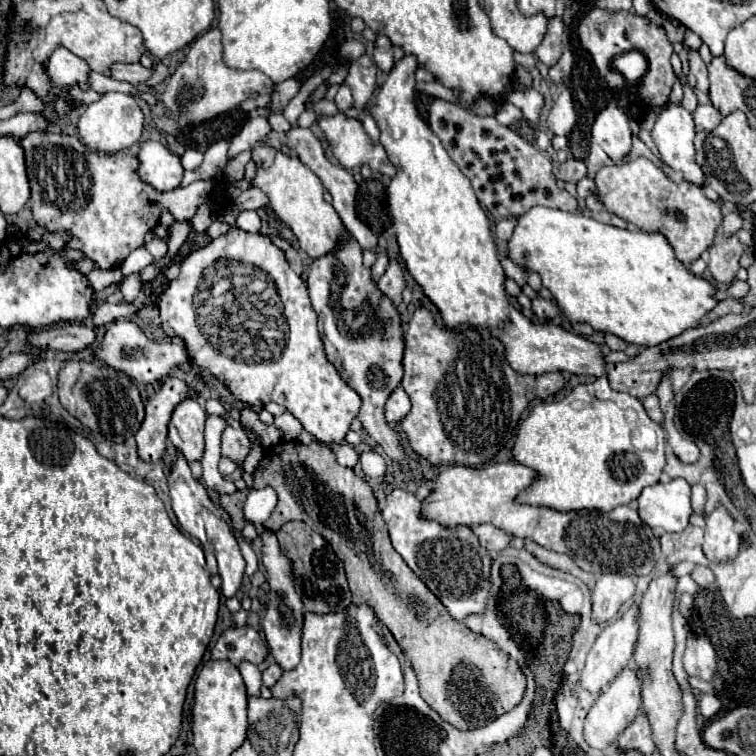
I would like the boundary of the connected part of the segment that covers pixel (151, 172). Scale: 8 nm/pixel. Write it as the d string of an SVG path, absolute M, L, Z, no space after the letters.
M147 141L141 145L139 153L139 177L153 185L159 191L169 191L181 185L183 167L181 159L173 155L167 147L155 141Z

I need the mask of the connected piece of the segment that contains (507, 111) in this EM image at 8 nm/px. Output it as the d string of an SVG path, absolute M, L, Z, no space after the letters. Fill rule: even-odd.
M499 103L499 107L497 107L497 121L501 125L511 125L513 121L517 121L521 117L523 117L523 113L515 105L511 105L511 103Z

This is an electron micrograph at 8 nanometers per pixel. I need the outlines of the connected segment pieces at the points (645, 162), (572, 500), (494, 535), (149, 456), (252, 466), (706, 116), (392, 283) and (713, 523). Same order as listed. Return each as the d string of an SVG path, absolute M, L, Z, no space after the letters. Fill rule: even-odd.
M629 155L619 165L601 167L595 175L597 197L601 203L617 217L633 223L643 231L663 233L679 261L689 265L695 261L715 239L715 229L721 223L719 203L707 199L699 185L681 181L671 181L653 161L645 157L629 159Z
M597 377L593 383L577 385L565 399L551 403L537 403L529 417L521 421L517 441L513 447L515 461L533 467L537 479L531 489L519 495L519 501L531 505L547 505L559 511L599 509L611 511L627 505L639 497L641 489L655 485L665 467L665 431L659 423L651 421L639 399L613 391L607 377Z
M477 525L473 529L473 533L477 535L479 543L489 551L501 551L501 549L509 547L509 535L493 525Z
M171 375L167 377L167 381L163 381L159 393L145 403L147 415L141 429L135 435L139 459L149 463L159 463L163 459L167 441L167 423L171 419L175 405L187 397L191 397L191 389L187 387L187 383Z
M253 445L251 447L251 453L249 453L249 457L245 459L245 465L243 465L243 469L245 469L245 473L253 473L255 469L257 469L257 465L259 465L259 457L261 457L261 451Z
M711 103L699 105L693 113L693 121L695 121L697 131L711 131L711 129L715 129L715 125L719 125L721 119L723 119L723 115Z
M389 261L389 267L379 279L377 287L383 291L383 295L387 295L393 301L393 305L401 303L401 291L405 287L405 279L403 279L403 271L397 261Z
M717 505L715 511L709 513L705 519L707 519L707 527L705 527L703 553L711 561L733 559L739 553L741 537L733 529L735 519L727 511L727 507L725 505Z

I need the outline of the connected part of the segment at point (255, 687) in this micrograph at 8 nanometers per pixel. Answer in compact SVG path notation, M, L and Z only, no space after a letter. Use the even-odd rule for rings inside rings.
M241 663L239 671L243 675L243 681L247 685L247 693L249 695L259 695L259 687L261 687L261 671L251 665L251 663Z

